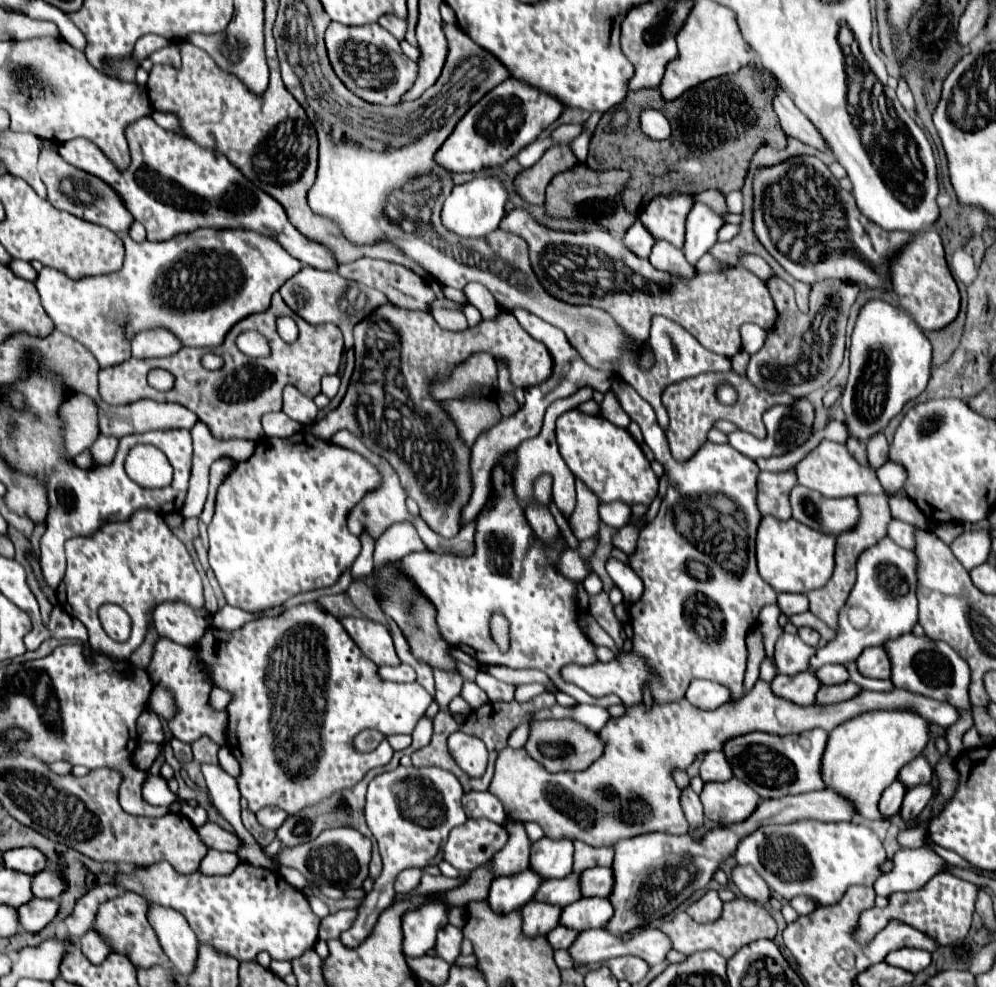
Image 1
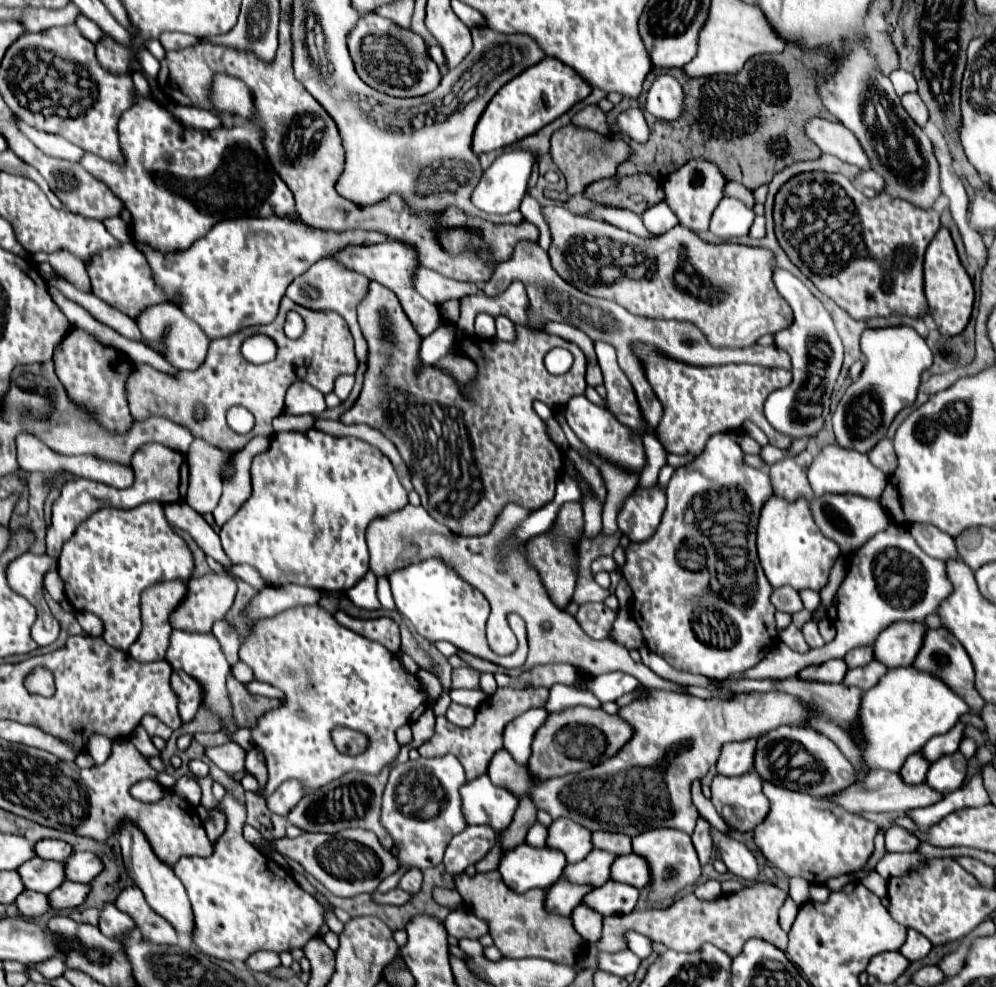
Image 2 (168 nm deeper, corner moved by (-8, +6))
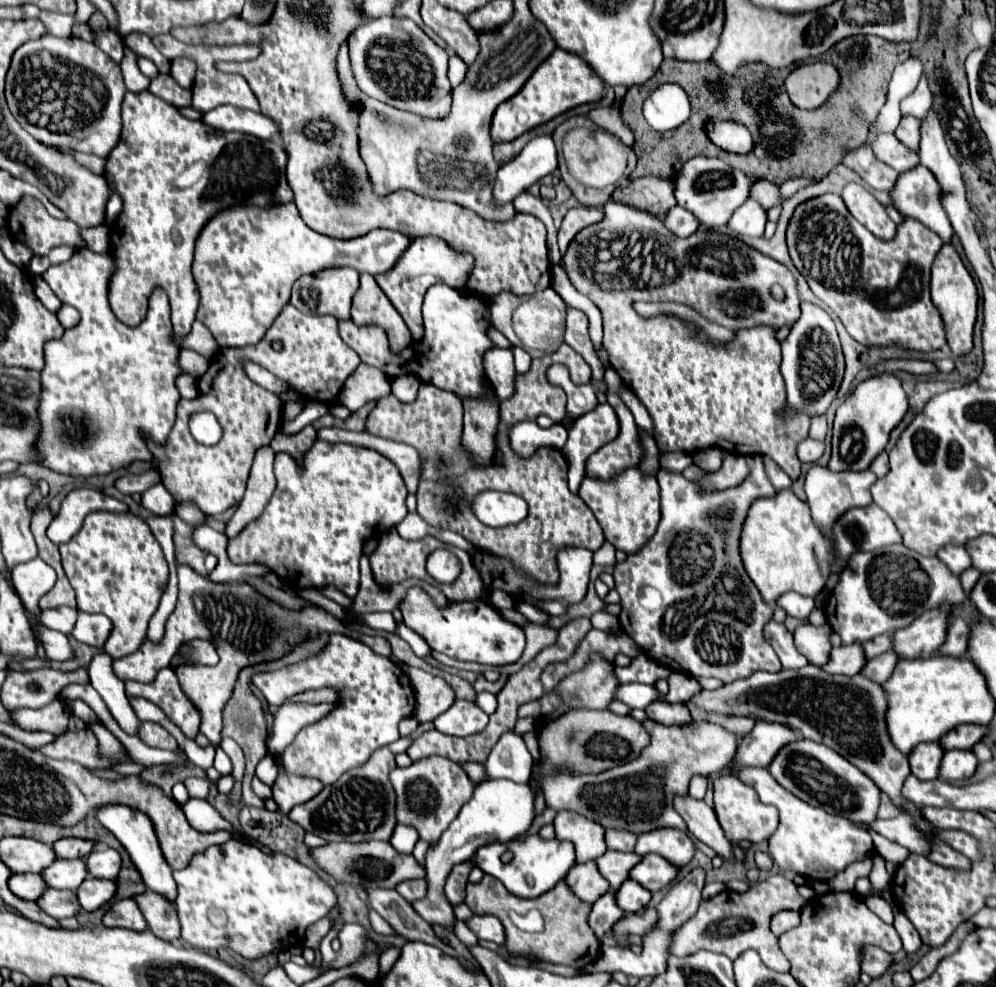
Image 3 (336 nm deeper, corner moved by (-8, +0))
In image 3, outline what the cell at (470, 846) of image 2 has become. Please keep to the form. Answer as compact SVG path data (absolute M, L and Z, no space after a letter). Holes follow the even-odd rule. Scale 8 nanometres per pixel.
M468 861L456 865L452 869L452 873L448 875L446 879L446 897L452 905L458 905L458 903L464 903L464 891L466 891L466 883L468 883L468 873L470 873L472 865Z

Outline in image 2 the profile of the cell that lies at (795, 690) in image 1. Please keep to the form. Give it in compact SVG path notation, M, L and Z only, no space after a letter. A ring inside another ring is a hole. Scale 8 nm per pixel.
M832 659L822 665L812 665L804 667L798 677L802 681L824 681L824 683L840 683L846 675L846 663L842 659Z

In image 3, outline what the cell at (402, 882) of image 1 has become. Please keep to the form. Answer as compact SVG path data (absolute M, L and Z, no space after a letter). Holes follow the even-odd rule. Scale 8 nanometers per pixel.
M410 879L410 881L402 881L400 885L396 885L396 891L408 901L418 901L426 895L426 879Z

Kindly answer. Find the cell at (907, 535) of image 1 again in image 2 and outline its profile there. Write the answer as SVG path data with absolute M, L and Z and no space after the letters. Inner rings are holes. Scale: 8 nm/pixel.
M908 525L908 531L924 553L942 561L958 557L954 539L948 533L936 529L934 525Z

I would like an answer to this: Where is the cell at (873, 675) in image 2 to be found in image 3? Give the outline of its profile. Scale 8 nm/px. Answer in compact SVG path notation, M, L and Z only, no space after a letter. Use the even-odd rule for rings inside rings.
M886 651L884 655L878 655L876 659L870 659L866 663L866 667L862 669L862 675L866 675L868 679L872 679L876 683L884 683L892 675L896 663L898 663L896 653L894 651Z

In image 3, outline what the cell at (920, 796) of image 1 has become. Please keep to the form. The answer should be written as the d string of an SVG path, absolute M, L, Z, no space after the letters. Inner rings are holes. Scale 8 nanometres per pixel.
M972 749L946 751L940 765L940 777L948 781L964 781L974 775L976 767L978 767L978 759Z

